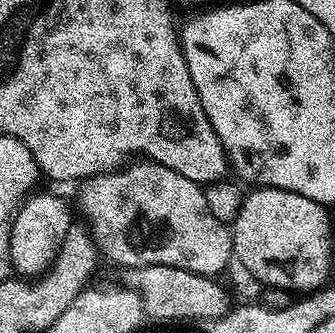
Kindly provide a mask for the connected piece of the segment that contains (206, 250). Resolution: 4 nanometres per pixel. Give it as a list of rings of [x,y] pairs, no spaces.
[[[141,159],[138,162],[138,165],[126,164],[112,171],[96,173],[80,182],[77,205],[85,216],[84,224],[93,238],[98,254],[104,260],[106,257],[117,265],[126,265],[129,269],[137,269],[136,271],[144,270],[146,265],[162,265],[202,273],[205,277],[219,275],[219,272],[222,274],[229,262],[234,260],[233,235],[226,222],[211,215],[204,188],[191,179],[183,179],[179,171],[171,171],[171,167],[163,167],[157,161]]]

